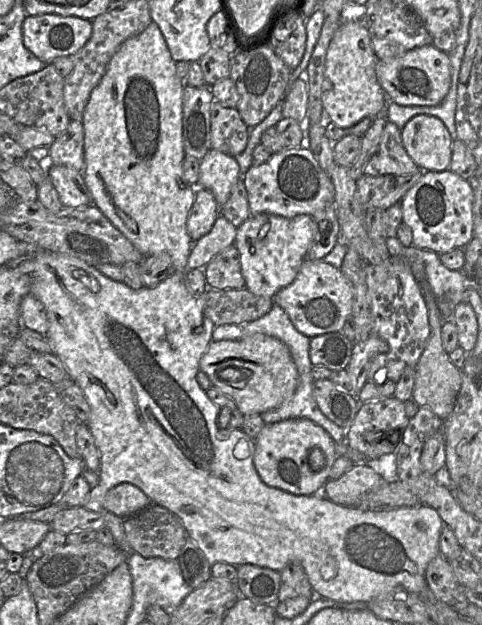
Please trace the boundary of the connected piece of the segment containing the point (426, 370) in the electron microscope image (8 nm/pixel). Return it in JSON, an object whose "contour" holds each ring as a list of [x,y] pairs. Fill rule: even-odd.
{"contour":[[[416,261],[411,265],[412,272],[421,286],[430,325],[430,336],[427,344],[418,360],[415,370],[416,378],[413,389],[413,402],[418,406],[425,406],[431,409],[434,414],[443,422],[450,416],[455,406],[457,395],[462,384],[461,370],[453,365],[449,355],[443,347],[441,340],[441,330],[446,319],[443,318],[437,303],[436,297],[425,277],[425,265],[423,261]]]}

